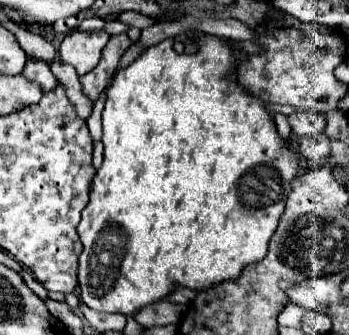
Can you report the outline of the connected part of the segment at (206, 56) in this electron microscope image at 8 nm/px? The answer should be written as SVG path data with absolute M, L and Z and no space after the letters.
M197 32L189 38L189 42L197 48L195 54L179 54L173 50L175 38L167 38L155 46L149 46L137 60L133 60L129 66L119 68L111 80L111 86L107 88L105 98L105 110L103 110L103 164L97 170L97 176L93 180L93 190L89 194L89 204L83 210L83 218L77 226L77 234L83 242L83 252L79 256L79 290L81 300L99 312L121 312L131 316L141 306L153 304L163 300L175 284L195 288L195 290L207 290L215 286L217 282L237 278L245 264L251 264L255 260L261 260L267 250L267 242L273 236L277 222L283 214L285 200L289 196L291 180L299 172L301 156L297 148L291 144L291 140L279 138L277 124L273 120L273 114L267 110L267 102L251 94L243 84L231 80L231 74L239 70L239 64L249 58L245 50L239 46L233 46L227 38Z

